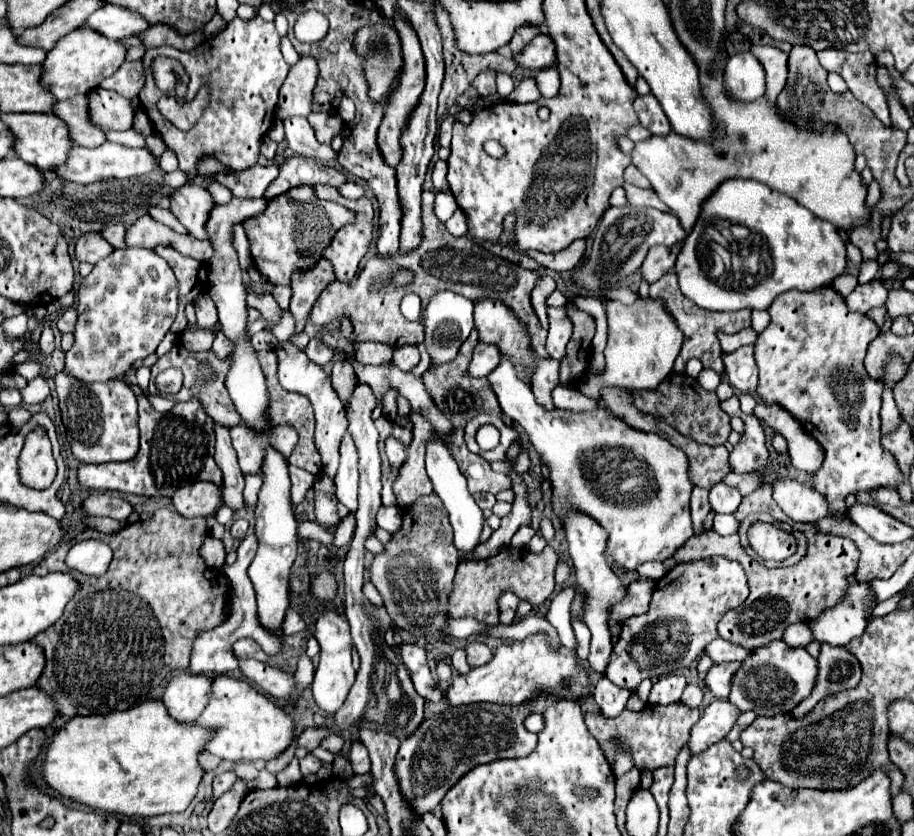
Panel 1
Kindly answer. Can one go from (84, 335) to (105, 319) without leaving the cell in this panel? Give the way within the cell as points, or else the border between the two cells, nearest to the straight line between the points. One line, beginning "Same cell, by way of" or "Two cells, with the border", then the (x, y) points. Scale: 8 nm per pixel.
Same cell, by way of (94, 327)

